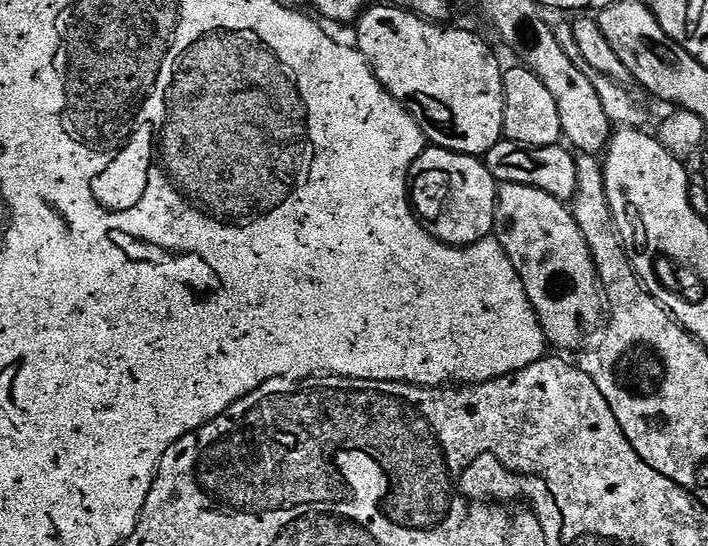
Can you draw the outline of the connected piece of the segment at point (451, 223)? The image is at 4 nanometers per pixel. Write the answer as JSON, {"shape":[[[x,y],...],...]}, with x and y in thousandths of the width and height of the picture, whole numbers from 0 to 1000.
{"shape":[[[605,267],[579,322],[586,324],[586,339],[581,346],[582,385],[595,414],[614,440],[654,454],[658,447],[688,440],[696,430],[703,333],[682,291]]]}

